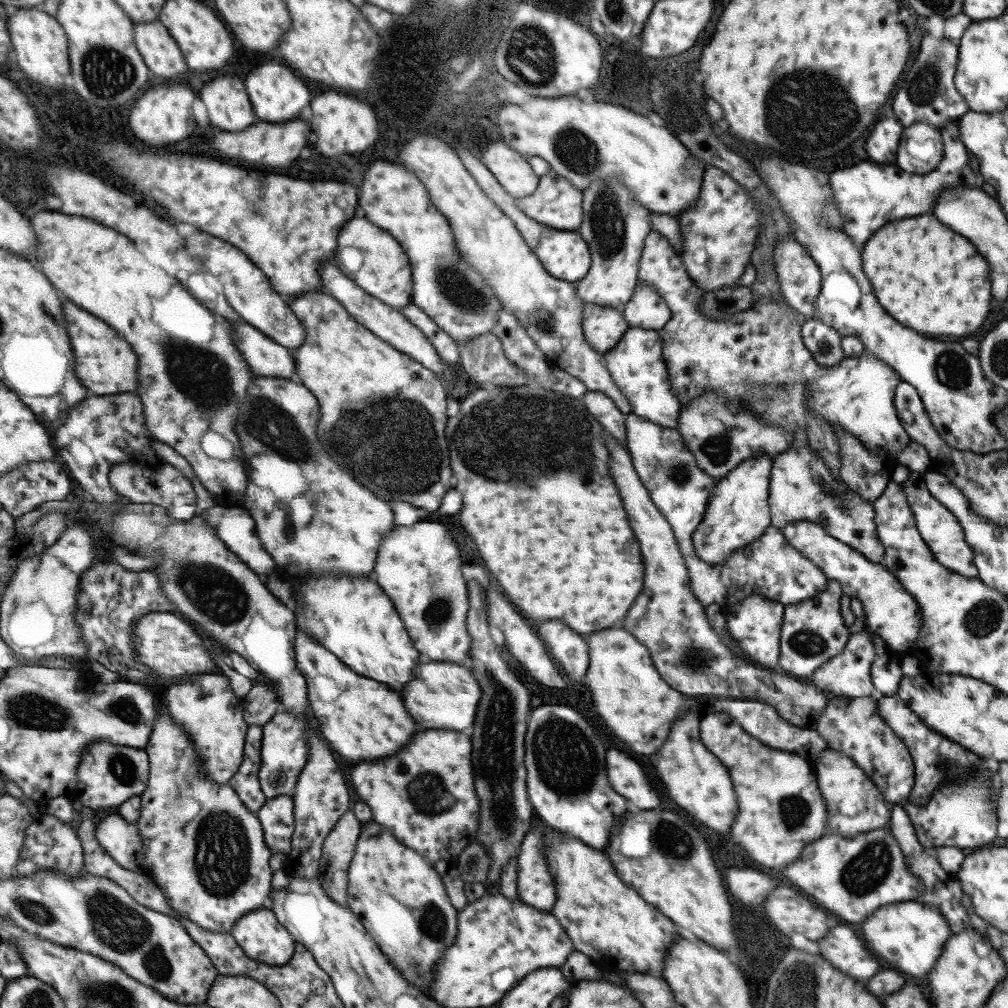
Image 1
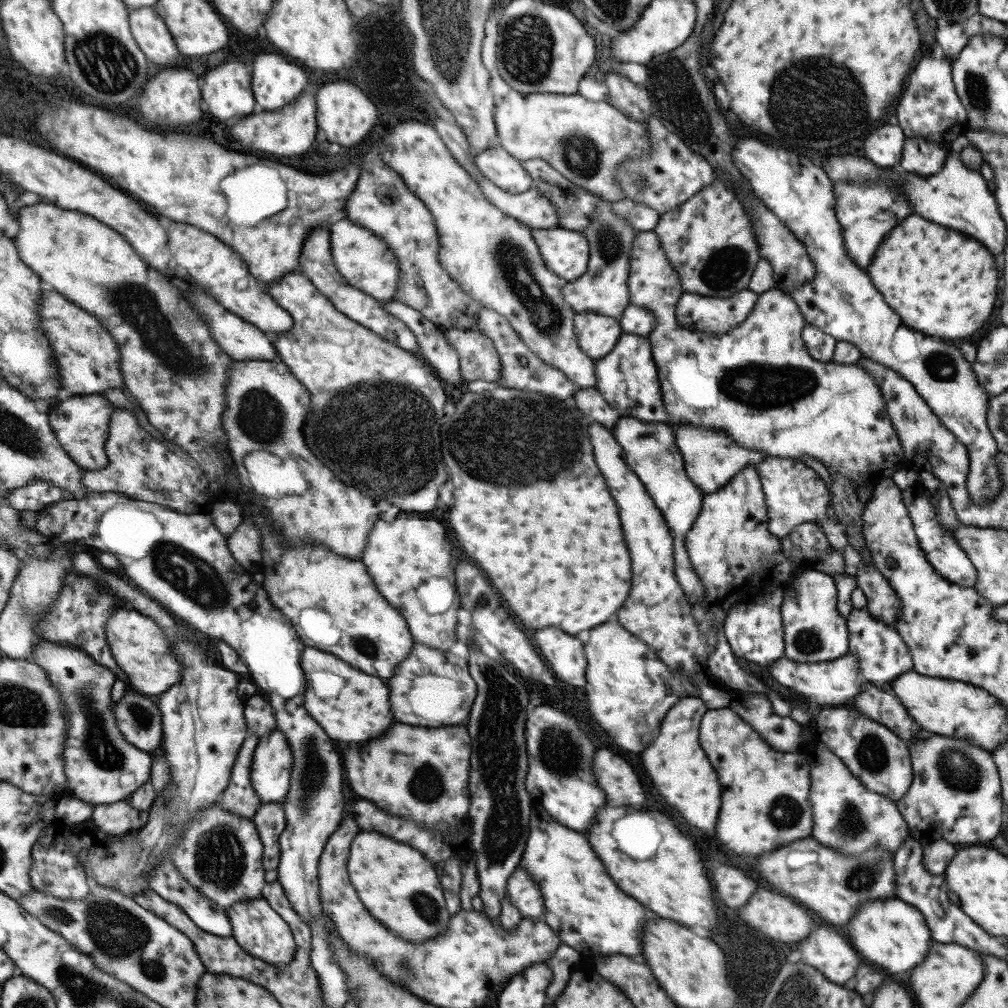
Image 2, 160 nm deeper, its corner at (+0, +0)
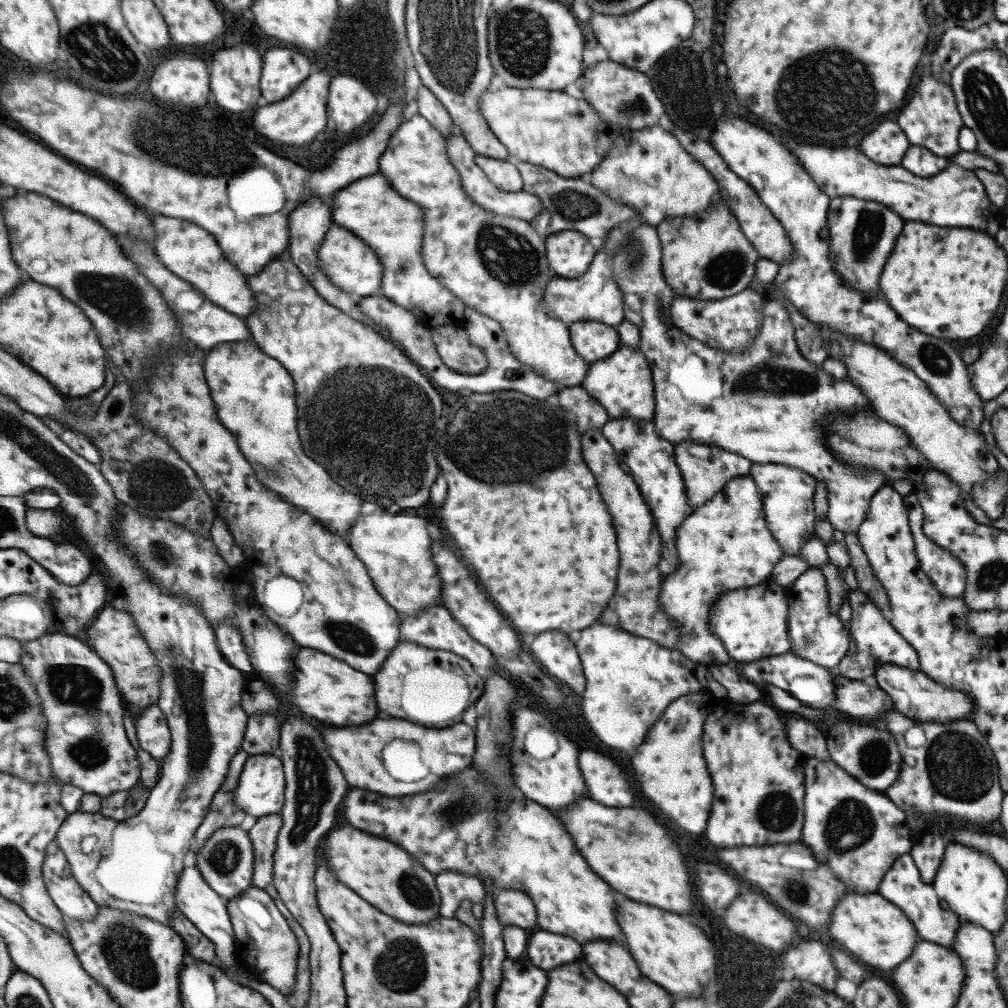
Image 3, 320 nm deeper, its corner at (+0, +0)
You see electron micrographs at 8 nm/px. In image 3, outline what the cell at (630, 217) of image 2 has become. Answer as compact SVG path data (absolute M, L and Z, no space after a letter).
M522 161L517 162L516 169L522 178L521 190L541 200L542 210L529 223L543 240L555 232L572 230L596 243L605 236L608 229L624 220L641 221L641 216L632 208L613 202L605 192L597 190L582 178L563 178L542 166Z

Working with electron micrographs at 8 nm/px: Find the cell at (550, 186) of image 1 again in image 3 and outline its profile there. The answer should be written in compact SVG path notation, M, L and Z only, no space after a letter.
M451 136L448 139L448 153L450 161L458 168L462 176L462 185L467 194L479 205L493 211L501 217L511 217L530 221L542 210L541 200L531 193L519 190L517 192L503 191L495 186L495 183L487 176L487 173L477 164L479 154L475 152L472 144L463 136Z

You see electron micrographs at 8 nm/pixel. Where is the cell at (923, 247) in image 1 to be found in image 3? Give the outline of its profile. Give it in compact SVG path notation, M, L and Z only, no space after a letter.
M905 222L895 248L882 266L878 287L897 316L935 338L979 334L997 310L1007 284L1005 252L983 232Z

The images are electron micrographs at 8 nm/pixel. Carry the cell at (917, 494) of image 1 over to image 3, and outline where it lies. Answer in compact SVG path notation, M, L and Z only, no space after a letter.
M910 493L902 497L908 525L912 534L914 553L919 569L931 581L941 597L960 597L965 590L965 569L947 550L933 544L921 528L923 513L916 496Z

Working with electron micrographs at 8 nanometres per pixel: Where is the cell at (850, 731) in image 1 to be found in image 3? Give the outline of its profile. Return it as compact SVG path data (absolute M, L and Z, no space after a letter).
M837 722L827 730L825 740L829 758L854 776L865 788L883 794L895 782L901 759L894 738L885 728L867 722L861 722L859 726Z

